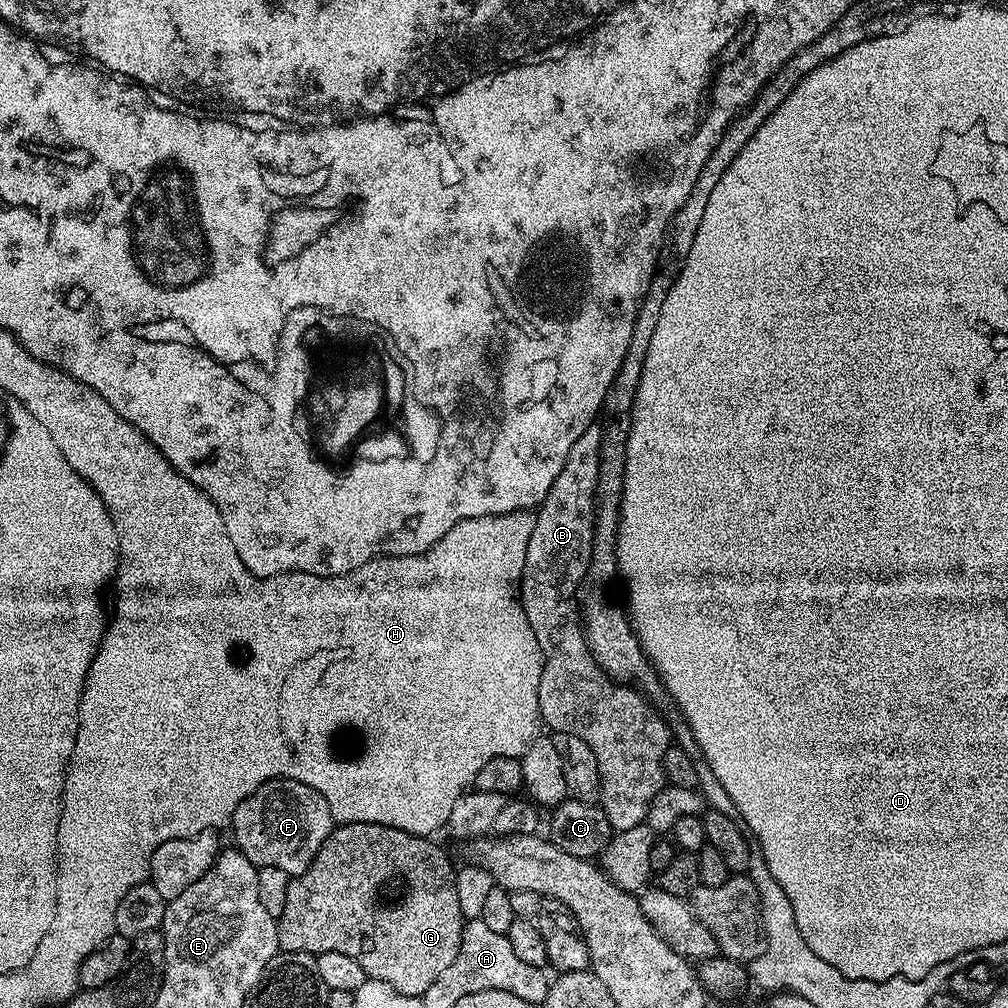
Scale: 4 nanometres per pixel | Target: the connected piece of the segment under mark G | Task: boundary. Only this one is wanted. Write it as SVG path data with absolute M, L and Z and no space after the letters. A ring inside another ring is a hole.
M358 822L333 827L314 862L301 876L288 881L286 906L276 926L280 951L350 954L367 979L386 982L407 996L423 997L438 974L458 958L466 923L462 906L458 906L456 868L434 841L381 824Z

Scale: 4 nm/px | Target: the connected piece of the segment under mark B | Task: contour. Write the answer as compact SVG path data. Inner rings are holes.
M593 422L586 430L582 430L582 435L575 440L573 448L570 449L570 454L566 454L566 466L562 466L558 478L554 478L554 486L550 486L550 494L546 494L546 498L535 509L536 521L534 522L534 534L530 534L530 546L526 546L526 562L522 566L520 605L526 614L526 622L530 622L530 626L534 630L534 638L538 638L538 646L544 659L542 678L538 682L538 706L540 707L541 721L547 727L549 724L552 727L551 731L553 733L565 732L566 734L574 734L574 738L582 738L582 742L586 742L586 746L590 746L591 752L594 753L594 758L598 758L598 774L600 775L600 799L598 803L603 808L606 818L609 819L609 824L612 829L616 832L625 832L647 821L648 807L654 798L654 794L658 794L666 787L664 759L674 739L672 739L672 732L668 729L667 722L656 713L655 706L642 693L635 692L632 689L635 687L629 686L627 683L613 680L611 676L606 675L600 669L584 637L584 622L580 611L580 598L578 593L580 584L584 581L586 570L590 566L590 558L592 557L592 542L594 540L594 526L596 525L596 487L598 486L598 470L600 469L600 451L602 450L603 433L603 427L596 422Z

